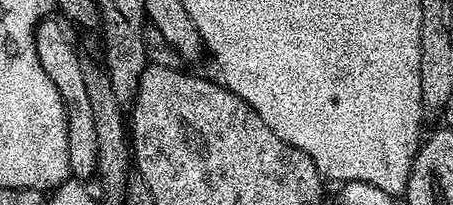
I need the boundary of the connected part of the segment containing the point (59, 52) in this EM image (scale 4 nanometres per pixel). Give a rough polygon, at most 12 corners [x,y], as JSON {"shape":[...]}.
{"shape":[[46,16],[34,56],[66,109],[66,165],[98,173],[96,116],[67,27]]}

